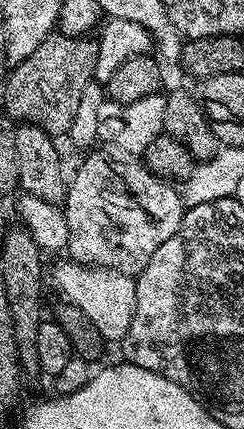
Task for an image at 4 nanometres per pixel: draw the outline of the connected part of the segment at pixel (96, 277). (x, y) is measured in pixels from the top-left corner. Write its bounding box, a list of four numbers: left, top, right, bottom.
[54,257,135,344]

